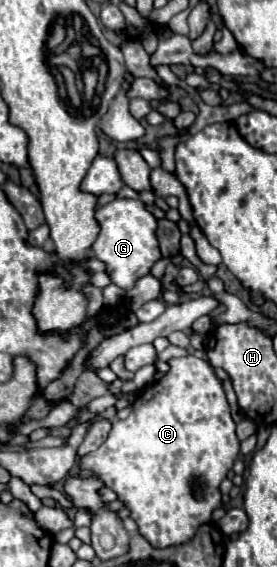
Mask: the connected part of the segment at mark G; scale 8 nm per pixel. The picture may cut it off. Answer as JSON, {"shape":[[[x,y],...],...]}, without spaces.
{"shape":[[[117,198],[101,208],[97,208],[95,218],[101,226],[101,232],[93,244],[95,258],[107,264],[113,284],[129,292],[137,278],[149,274],[153,264],[161,258],[159,240],[157,240],[157,218],[145,208],[141,200]]]}

